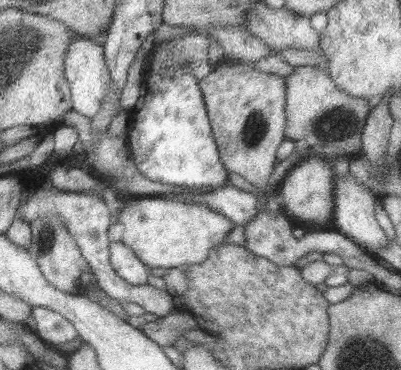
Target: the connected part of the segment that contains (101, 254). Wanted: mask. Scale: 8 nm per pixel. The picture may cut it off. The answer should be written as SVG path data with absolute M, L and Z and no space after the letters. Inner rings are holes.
M49 185L38 191L33 197L28 199L27 204L23 207L24 220L35 222L44 216L51 216L52 213L58 216L63 223L70 229L70 233L78 240L79 246L82 247L83 254L89 260L94 270L94 279L99 283L100 288L111 297L119 302L131 301L143 305L148 312L155 313L159 317L167 317L178 310L175 306L175 297L163 289L157 289L154 285L136 286L129 283L112 264L111 237L109 231L115 223L113 211L107 203L108 197L99 196L96 192L65 192L54 189Z

